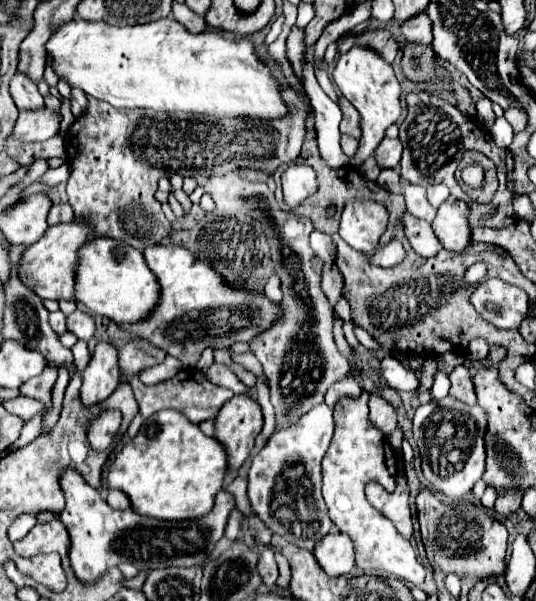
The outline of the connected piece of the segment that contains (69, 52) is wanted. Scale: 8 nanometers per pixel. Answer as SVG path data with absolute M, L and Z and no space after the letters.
M160 18L150 24L140 24L140 26L112 26L106 22L84 22L84 20L70 20L54 28L50 40L46 42L46 54L52 60L52 70L56 72L58 80L64 80L70 88L80 88L86 96L104 100L116 108L148 108L148 110L158 110L158 112L196 112L196 114L208 114L208 116L252 116L252 118L264 118L264 120L276 120L282 116L288 116L288 110L284 102L280 100L280 88L270 74L270 68L264 66L256 56L254 48L248 40L226 40L222 34L216 32L204 32L204 34L192 34L188 32L180 22L174 18Z

